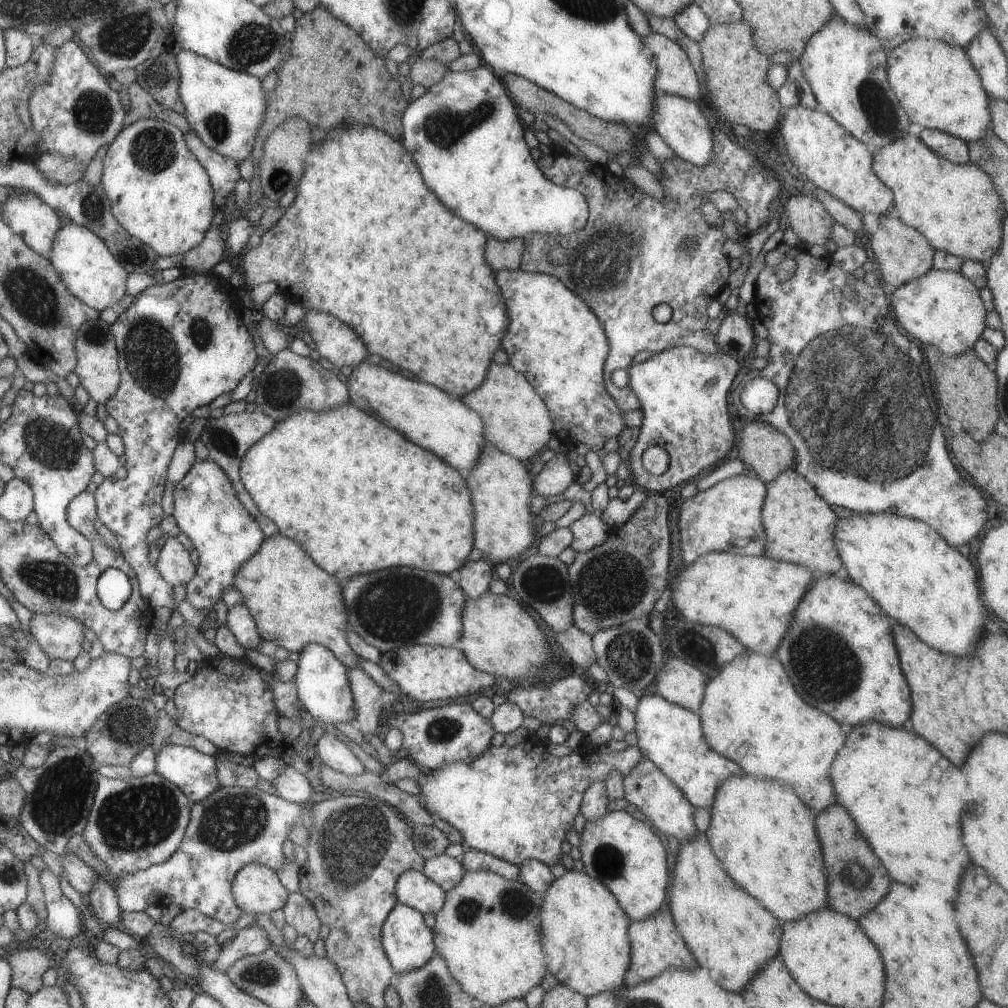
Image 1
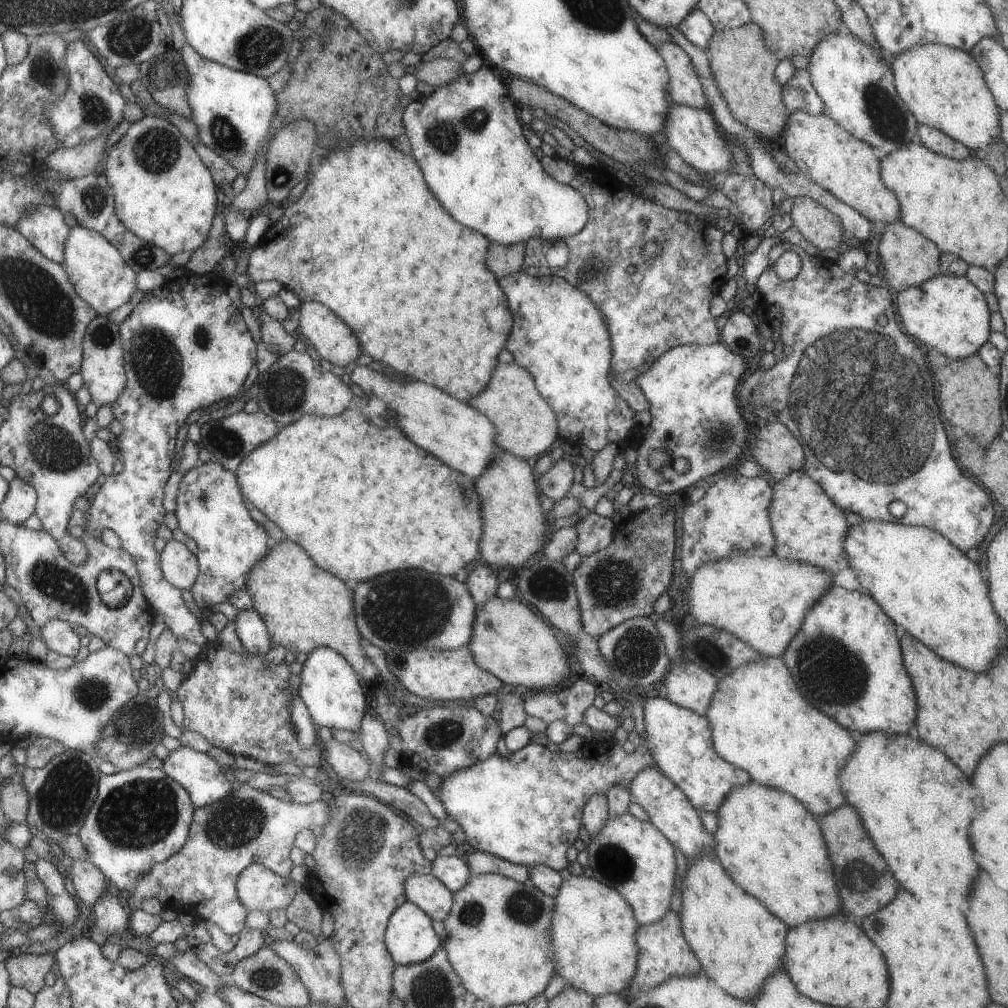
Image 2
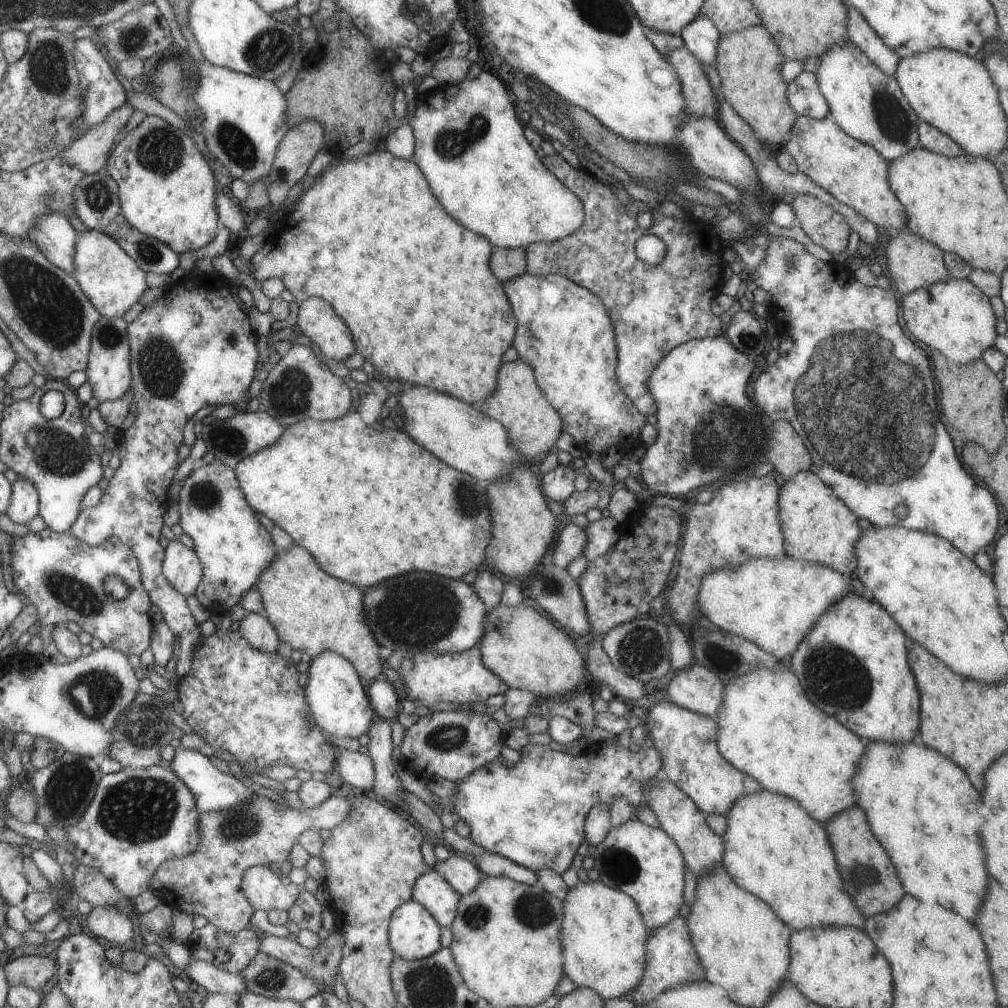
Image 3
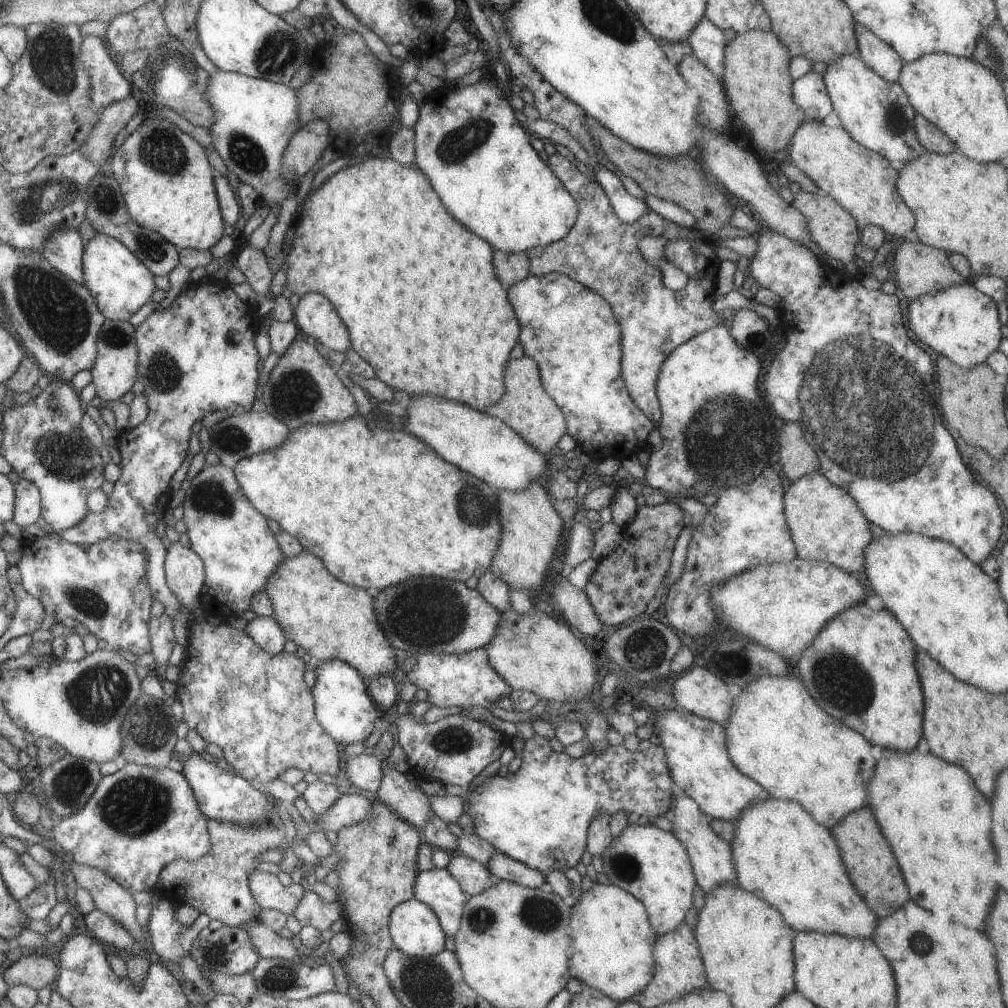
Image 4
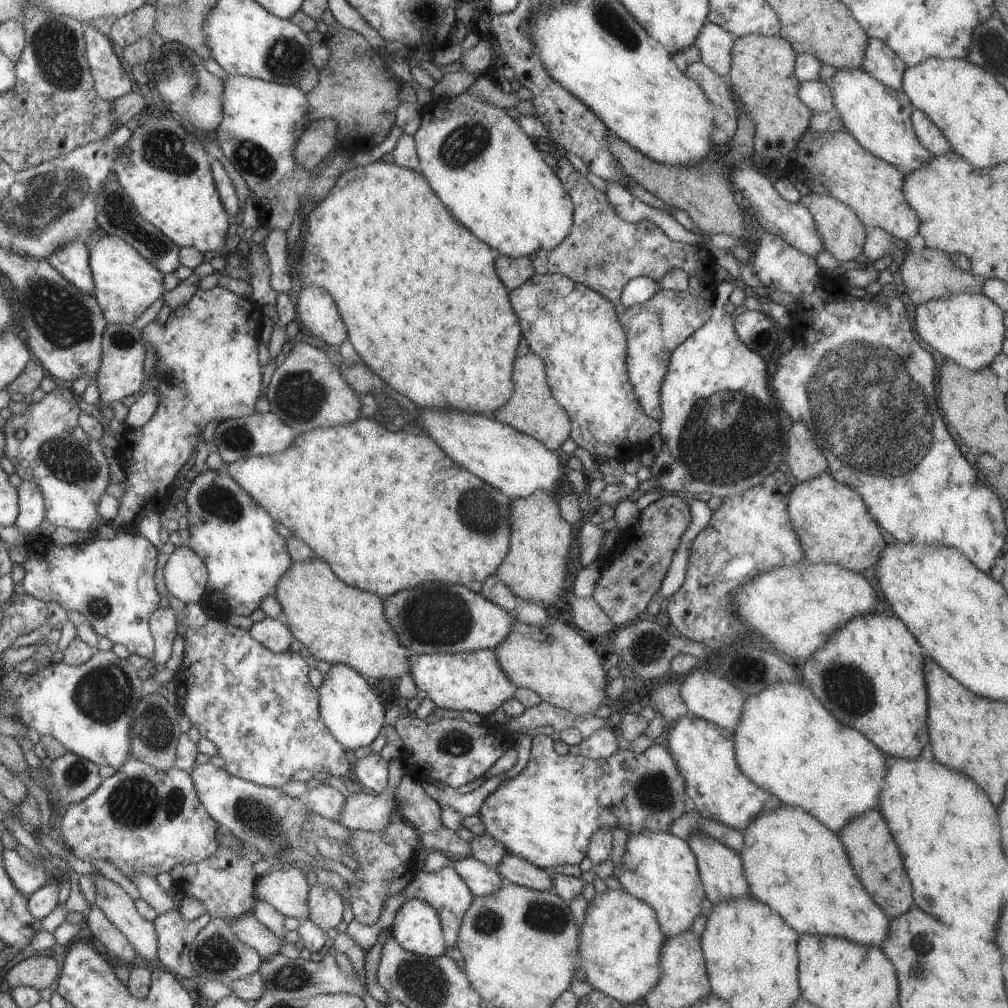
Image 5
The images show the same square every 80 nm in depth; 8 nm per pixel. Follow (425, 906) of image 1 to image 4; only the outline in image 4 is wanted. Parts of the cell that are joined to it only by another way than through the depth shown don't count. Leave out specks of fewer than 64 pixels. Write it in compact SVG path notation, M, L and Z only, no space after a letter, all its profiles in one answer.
M425 867L420 870L414 882L413 896L433 911L446 936L455 934L469 896L445 869Z

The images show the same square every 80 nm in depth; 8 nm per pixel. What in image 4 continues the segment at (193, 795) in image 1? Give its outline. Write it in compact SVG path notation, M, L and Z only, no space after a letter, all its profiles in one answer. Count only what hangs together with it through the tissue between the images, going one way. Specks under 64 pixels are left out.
M195 752L182 760L180 773L190 784L199 812L206 819L250 825L251 823L264 823L267 819L275 821L278 818L276 813L270 812L272 807L270 800L252 788L244 778L237 776L231 770L220 769L215 763L206 762Z

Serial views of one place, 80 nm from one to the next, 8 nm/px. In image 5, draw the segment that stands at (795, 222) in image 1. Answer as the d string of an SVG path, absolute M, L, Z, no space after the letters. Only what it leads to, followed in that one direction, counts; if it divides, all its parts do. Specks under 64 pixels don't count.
M808 193L801 196L798 203L809 211L827 255L831 254L835 260L845 262L845 260L852 260L862 252L867 228L861 224L851 207L839 202L831 195L816 193Z

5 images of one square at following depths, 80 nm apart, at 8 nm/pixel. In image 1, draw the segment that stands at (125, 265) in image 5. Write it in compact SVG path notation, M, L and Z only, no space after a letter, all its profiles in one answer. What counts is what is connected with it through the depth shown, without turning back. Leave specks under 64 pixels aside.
M73 221L59 227L53 237L52 247L46 259L53 270L58 273L67 292L92 310L100 312L119 301L126 294L125 279L128 273L113 258L101 239Z

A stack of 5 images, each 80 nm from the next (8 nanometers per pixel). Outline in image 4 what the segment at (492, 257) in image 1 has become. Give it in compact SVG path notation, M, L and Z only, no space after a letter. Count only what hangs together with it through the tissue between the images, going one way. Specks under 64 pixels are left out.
M497 249L493 251L493 270L497 280L509 288L509 284L520 281L529 275L528 258L525 251L506 253Z

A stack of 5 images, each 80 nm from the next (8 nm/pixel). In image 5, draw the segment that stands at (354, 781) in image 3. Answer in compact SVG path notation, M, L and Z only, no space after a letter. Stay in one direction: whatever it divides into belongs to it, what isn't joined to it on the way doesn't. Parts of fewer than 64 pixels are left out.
M370 752L356 760L351 776L359 782L360 788L367 788L367 790L373 790L375 794L379 794L387 786L387 762L381 758L379 753Z

